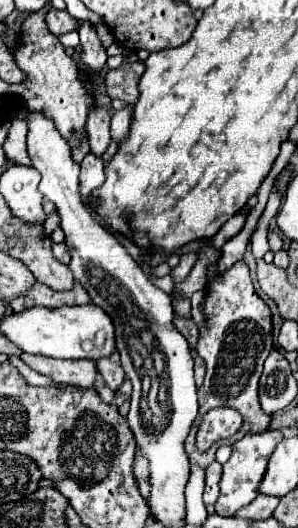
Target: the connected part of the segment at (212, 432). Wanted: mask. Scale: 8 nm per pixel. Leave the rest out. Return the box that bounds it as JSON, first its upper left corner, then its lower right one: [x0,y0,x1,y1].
[196,407,242,451]

